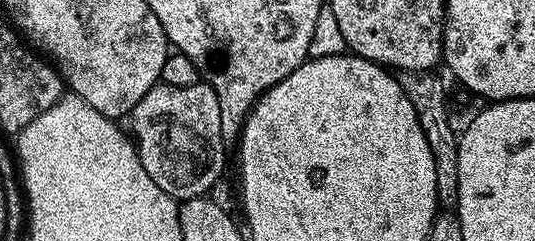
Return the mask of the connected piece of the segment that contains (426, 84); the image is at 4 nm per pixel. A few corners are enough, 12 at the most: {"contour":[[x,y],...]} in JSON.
{"contour":[[433,71],[398,72],[431,155],[442,210],[457,208],[458,130]]}

